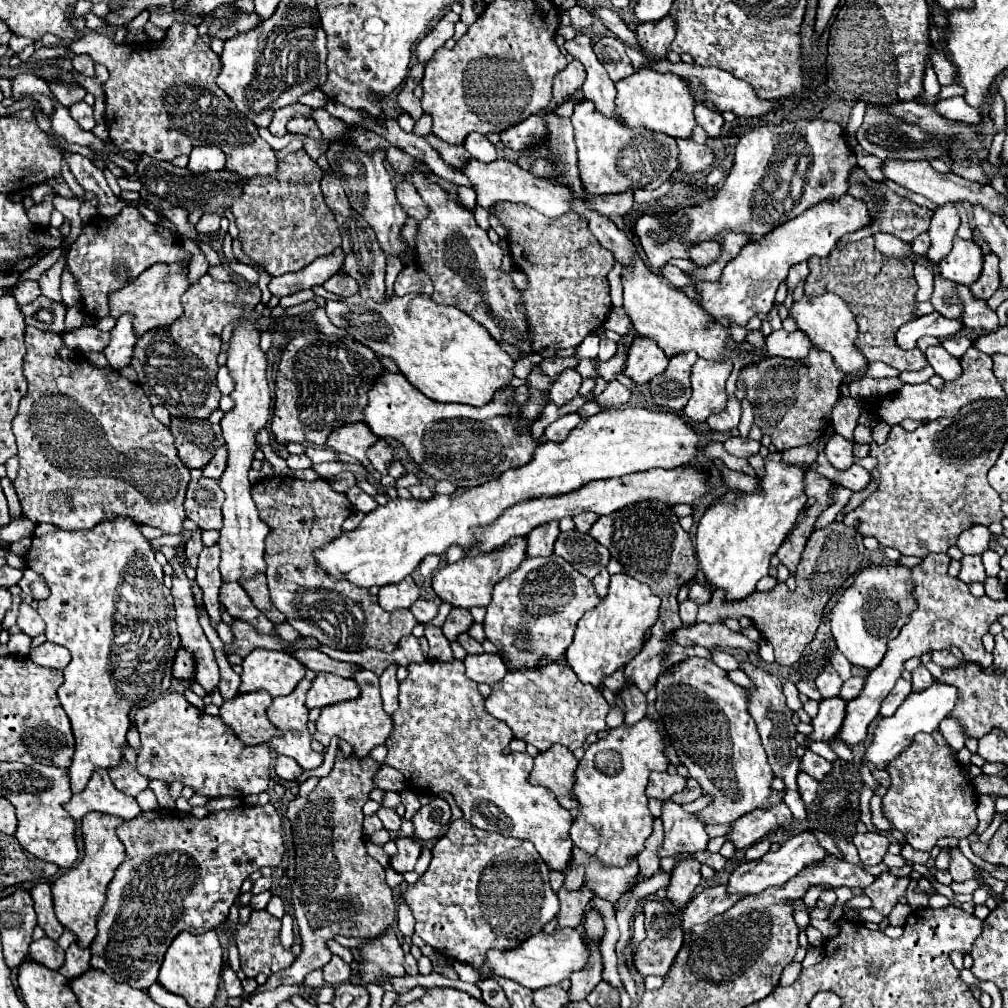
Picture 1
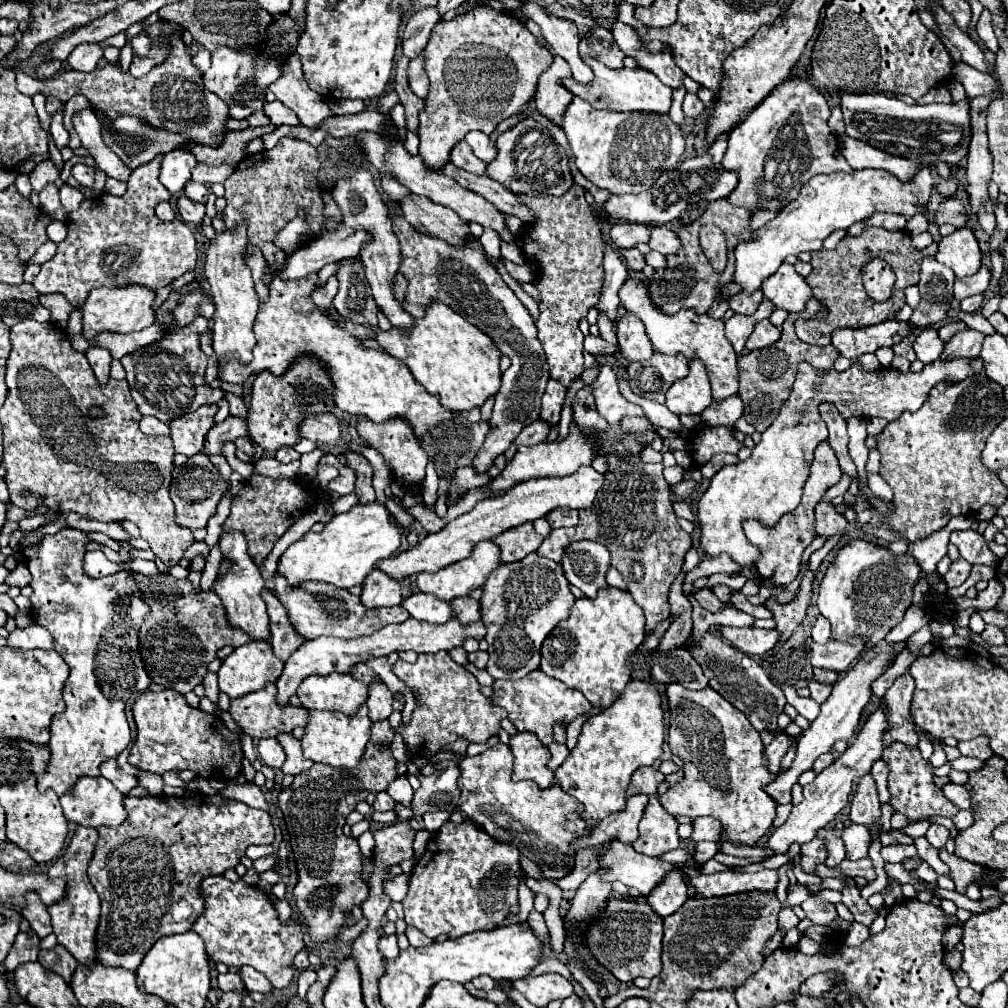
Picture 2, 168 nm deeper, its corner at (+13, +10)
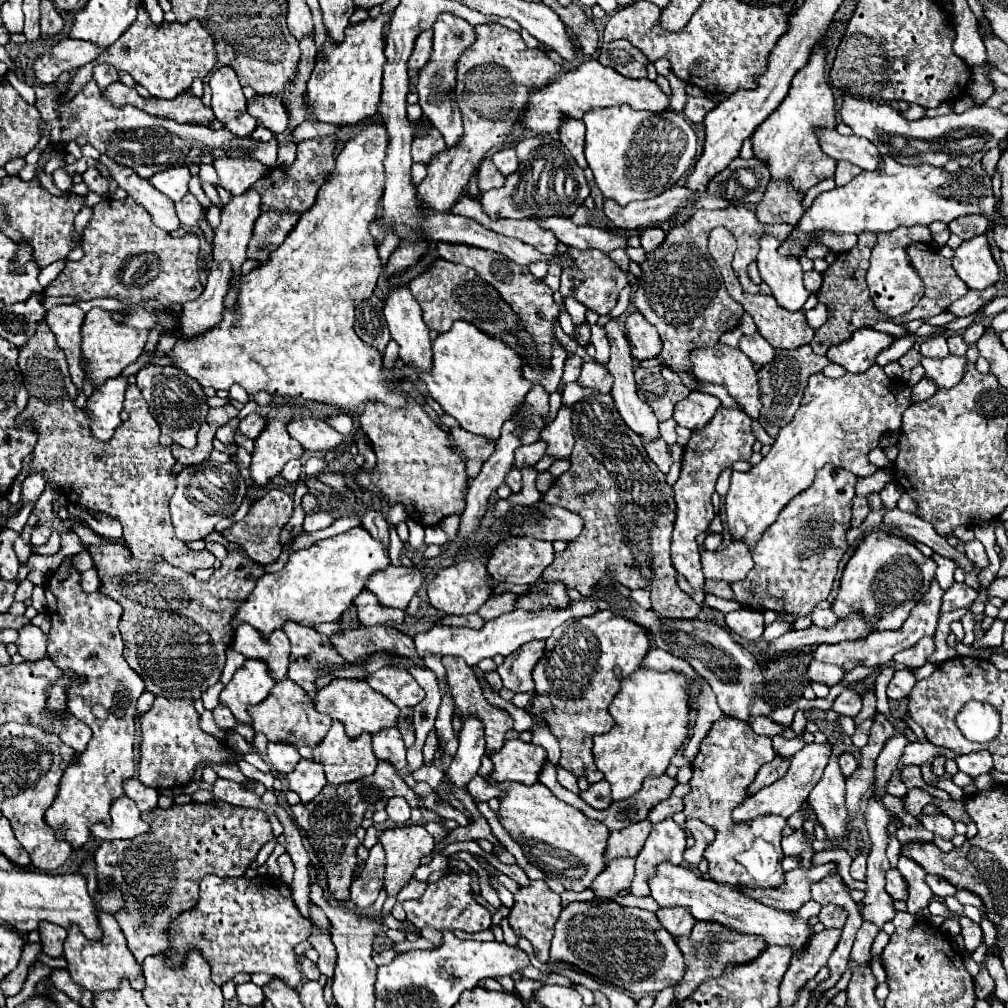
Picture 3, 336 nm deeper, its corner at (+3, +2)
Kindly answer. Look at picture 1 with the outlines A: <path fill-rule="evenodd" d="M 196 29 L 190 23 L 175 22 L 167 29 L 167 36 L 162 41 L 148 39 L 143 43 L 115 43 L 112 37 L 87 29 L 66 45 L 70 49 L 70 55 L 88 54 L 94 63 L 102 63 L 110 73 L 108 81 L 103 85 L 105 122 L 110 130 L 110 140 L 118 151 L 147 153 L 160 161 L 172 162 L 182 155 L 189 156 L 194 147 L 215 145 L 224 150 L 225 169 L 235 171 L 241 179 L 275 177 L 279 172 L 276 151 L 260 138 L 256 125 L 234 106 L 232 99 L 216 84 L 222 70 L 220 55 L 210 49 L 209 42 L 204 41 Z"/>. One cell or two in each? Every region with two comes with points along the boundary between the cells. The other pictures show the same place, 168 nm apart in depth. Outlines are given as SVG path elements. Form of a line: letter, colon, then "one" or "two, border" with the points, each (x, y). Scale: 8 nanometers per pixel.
A: one

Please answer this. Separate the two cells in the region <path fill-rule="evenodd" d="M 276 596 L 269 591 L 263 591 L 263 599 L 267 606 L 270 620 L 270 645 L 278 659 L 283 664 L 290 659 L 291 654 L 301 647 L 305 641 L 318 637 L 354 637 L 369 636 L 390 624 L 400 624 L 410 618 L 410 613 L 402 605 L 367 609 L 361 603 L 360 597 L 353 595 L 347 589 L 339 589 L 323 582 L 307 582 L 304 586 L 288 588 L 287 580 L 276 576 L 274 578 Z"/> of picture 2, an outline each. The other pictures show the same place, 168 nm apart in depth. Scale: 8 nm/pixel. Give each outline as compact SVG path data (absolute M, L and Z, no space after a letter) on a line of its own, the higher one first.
M276 576L274 578L276 597L280 599L291 623L294 623L298 633L307 640L318 637L354 637L369 636L390 624L400 624L410 618L410 613L402 605L367 609L361 603L360 597L353 595L347 589L339 589L323 582L307 582L304 586L288 588L287 580Z
M267 590L263 591L262 596L270 620L270 645L273 653L284 664L290 659L291 654L308 640L295 629L294 623L289 620L287 610L280 599Z

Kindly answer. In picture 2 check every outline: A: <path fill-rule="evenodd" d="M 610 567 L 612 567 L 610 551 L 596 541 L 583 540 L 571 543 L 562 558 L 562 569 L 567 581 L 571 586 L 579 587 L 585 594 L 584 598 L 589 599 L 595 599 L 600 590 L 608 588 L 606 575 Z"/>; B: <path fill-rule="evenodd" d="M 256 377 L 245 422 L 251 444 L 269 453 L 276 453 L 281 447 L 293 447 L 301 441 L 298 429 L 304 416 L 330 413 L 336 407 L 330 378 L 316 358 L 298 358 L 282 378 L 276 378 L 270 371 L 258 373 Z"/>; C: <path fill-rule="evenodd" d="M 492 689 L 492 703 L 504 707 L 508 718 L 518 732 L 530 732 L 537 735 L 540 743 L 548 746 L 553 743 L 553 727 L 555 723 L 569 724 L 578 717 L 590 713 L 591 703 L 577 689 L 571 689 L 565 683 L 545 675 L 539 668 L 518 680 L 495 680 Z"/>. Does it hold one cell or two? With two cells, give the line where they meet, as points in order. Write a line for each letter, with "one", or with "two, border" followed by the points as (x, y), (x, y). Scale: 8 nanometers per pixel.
A: one
B: one
C: one

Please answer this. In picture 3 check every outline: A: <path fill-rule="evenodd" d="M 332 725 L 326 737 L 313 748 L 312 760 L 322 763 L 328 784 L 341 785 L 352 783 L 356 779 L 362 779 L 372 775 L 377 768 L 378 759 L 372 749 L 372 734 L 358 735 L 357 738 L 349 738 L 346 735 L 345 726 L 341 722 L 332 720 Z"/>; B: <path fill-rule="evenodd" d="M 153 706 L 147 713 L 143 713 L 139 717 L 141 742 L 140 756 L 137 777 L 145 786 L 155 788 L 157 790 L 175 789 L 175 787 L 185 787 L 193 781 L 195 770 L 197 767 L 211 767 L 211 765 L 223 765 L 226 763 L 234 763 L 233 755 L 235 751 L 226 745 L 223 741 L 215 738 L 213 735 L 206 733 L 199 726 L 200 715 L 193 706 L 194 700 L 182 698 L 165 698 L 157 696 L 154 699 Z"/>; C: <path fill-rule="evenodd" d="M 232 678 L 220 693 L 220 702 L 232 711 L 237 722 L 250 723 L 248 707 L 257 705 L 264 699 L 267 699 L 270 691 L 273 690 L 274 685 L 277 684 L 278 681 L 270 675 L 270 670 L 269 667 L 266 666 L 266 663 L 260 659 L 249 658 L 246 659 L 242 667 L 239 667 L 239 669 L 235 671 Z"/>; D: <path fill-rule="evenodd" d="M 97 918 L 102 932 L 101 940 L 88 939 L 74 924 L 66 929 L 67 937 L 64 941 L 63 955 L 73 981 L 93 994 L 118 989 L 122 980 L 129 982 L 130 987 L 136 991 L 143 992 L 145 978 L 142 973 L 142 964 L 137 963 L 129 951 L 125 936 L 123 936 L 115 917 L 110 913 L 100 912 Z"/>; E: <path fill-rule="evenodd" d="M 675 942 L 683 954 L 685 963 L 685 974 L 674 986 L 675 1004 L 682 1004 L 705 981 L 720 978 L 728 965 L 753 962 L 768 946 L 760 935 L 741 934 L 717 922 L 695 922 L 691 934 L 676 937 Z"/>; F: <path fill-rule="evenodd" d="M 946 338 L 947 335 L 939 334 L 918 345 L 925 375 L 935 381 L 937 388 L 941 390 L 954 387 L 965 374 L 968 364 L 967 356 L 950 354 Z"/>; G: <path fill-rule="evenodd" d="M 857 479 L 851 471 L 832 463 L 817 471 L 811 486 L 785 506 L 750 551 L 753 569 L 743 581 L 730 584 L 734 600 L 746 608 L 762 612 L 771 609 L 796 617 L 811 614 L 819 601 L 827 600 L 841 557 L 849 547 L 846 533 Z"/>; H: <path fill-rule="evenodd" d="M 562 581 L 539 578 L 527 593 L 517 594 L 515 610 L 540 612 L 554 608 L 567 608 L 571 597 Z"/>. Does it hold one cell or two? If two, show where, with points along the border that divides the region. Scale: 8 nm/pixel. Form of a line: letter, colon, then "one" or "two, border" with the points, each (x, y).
A: one
B: one
C: one
D: one
E: one
F: two, border (949, 354), (942, 358), (922, 356)
G: one
H: one

